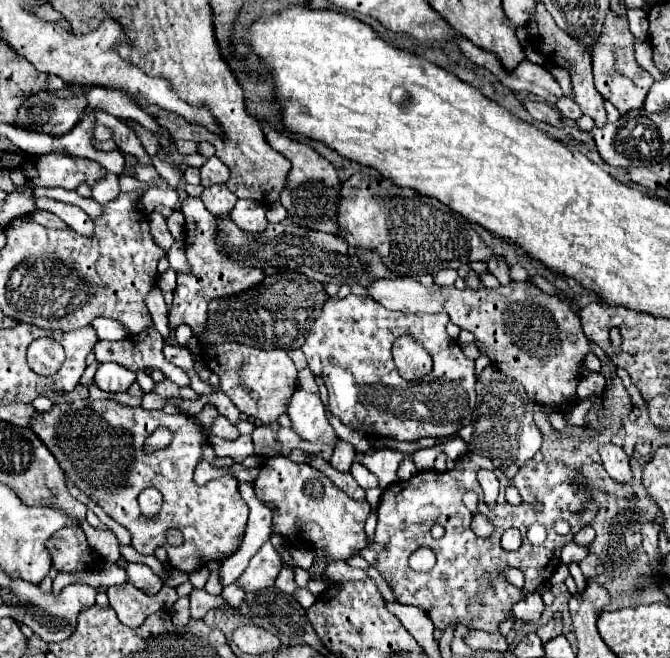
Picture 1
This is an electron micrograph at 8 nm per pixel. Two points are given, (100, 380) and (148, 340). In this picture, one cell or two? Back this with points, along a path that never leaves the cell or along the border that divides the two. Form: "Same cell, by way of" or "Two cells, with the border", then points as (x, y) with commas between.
Two cells, with the border (100, 364), (115, 362), (136, 373)

